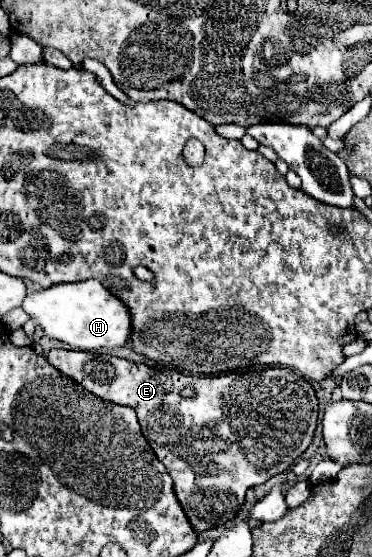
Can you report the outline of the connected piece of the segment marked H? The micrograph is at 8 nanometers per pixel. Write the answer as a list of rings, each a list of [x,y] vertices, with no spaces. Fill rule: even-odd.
[[[99,280],[61,282],[27,294],[23,310],[43,328],[49,338],[65,342],[71,350],[99,350],[125,346],[131,334],[131,318],[121,300],[117,300]]]

